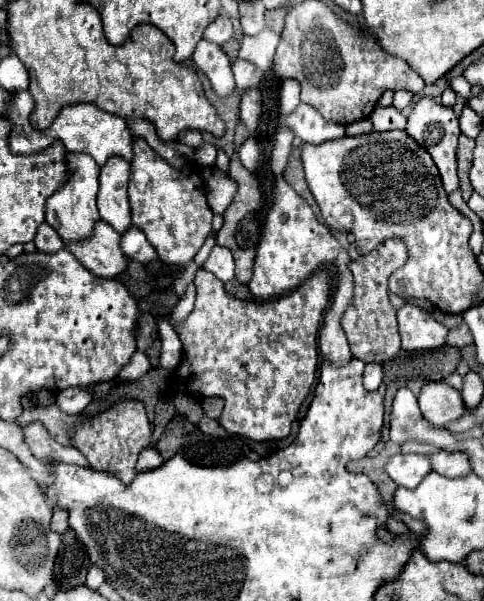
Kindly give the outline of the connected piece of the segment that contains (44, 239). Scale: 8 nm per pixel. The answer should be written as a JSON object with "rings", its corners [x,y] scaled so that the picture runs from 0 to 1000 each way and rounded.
{"rings":[[[85,373],[72,393],[72,409],[85,419],[122,419],[130,413],[130,399],[110,386],[110,379],[101,379],[101,373]]]}

